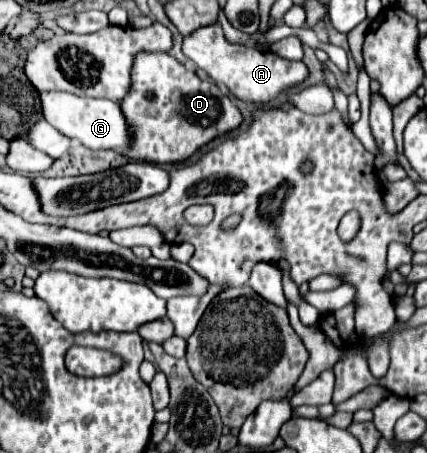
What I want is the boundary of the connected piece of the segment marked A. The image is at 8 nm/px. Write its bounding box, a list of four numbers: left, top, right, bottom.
[182,23,310,105]

